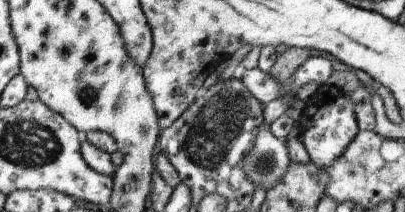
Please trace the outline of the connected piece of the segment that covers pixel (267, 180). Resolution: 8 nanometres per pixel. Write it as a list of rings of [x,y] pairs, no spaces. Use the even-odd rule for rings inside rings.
[[[263,122],[253,149],[243,159],[243,171],[247,179],[253,181],[255,188],[269,190],[283,179],[289,163],[291,160],[286,142],[273,135],[270,125]]]

